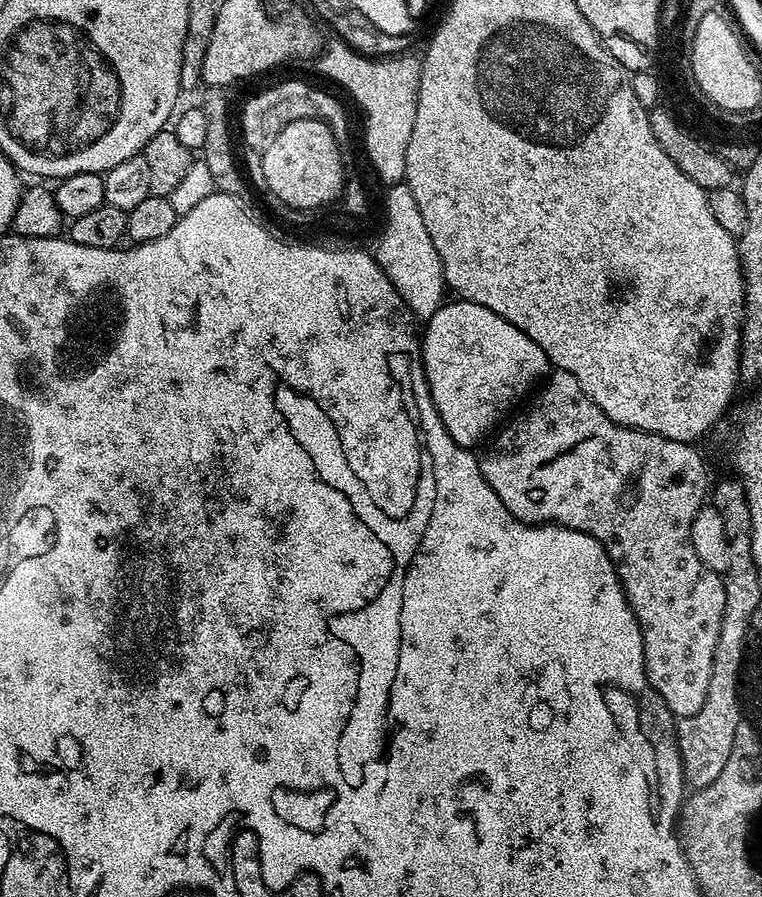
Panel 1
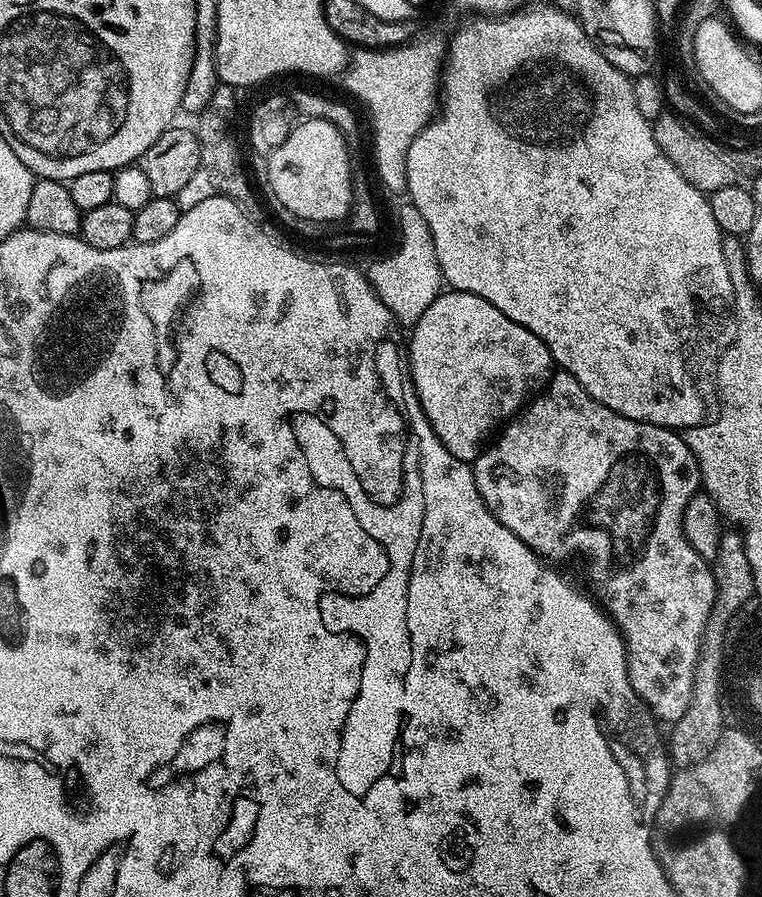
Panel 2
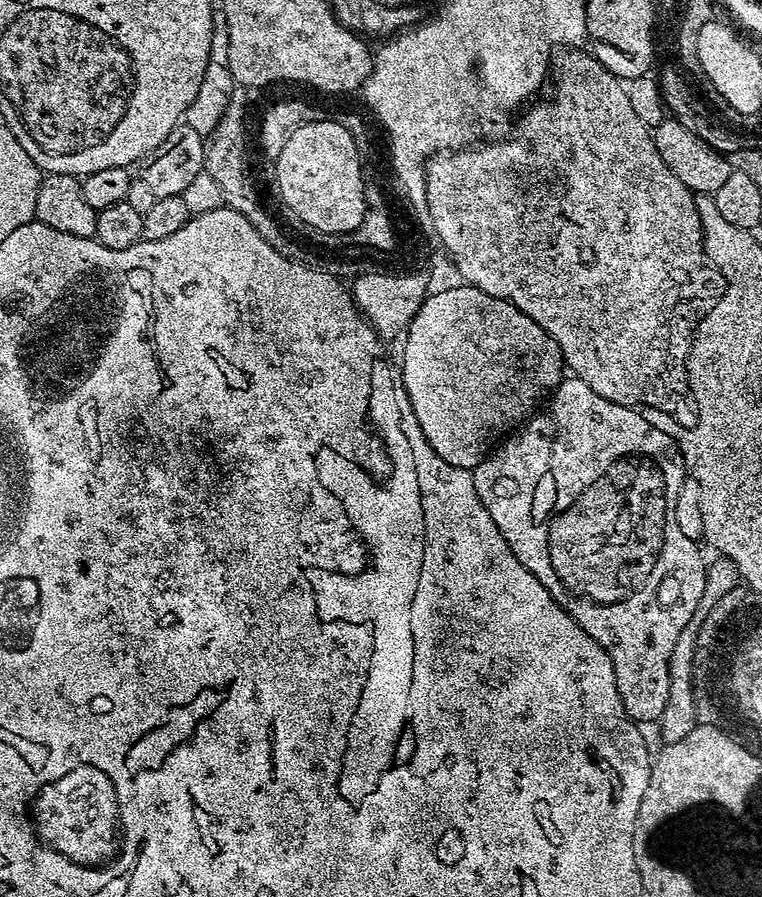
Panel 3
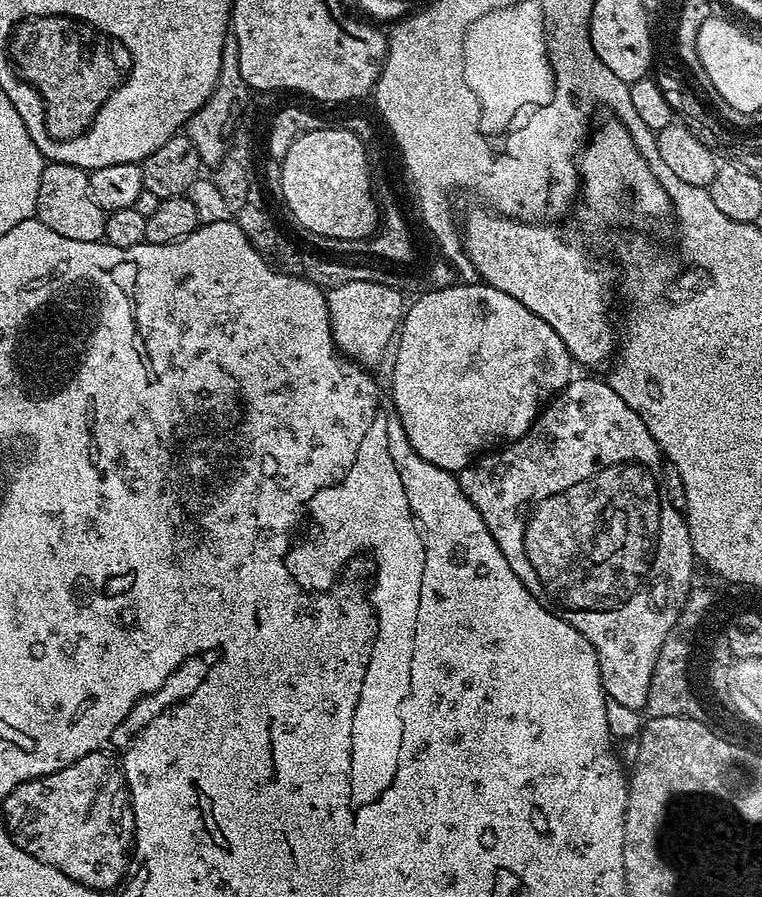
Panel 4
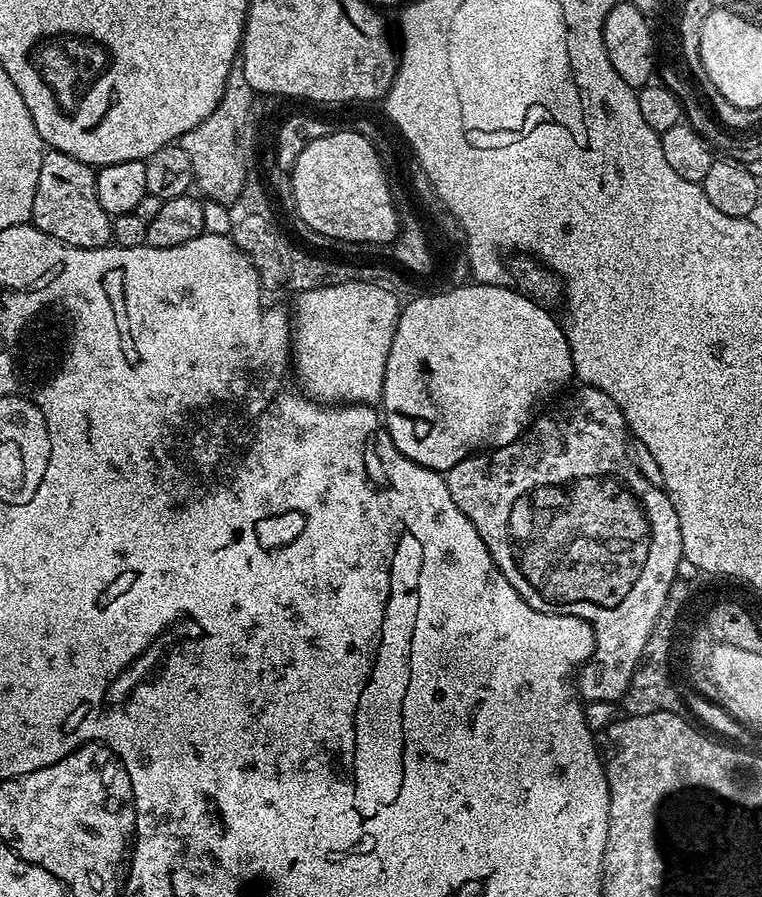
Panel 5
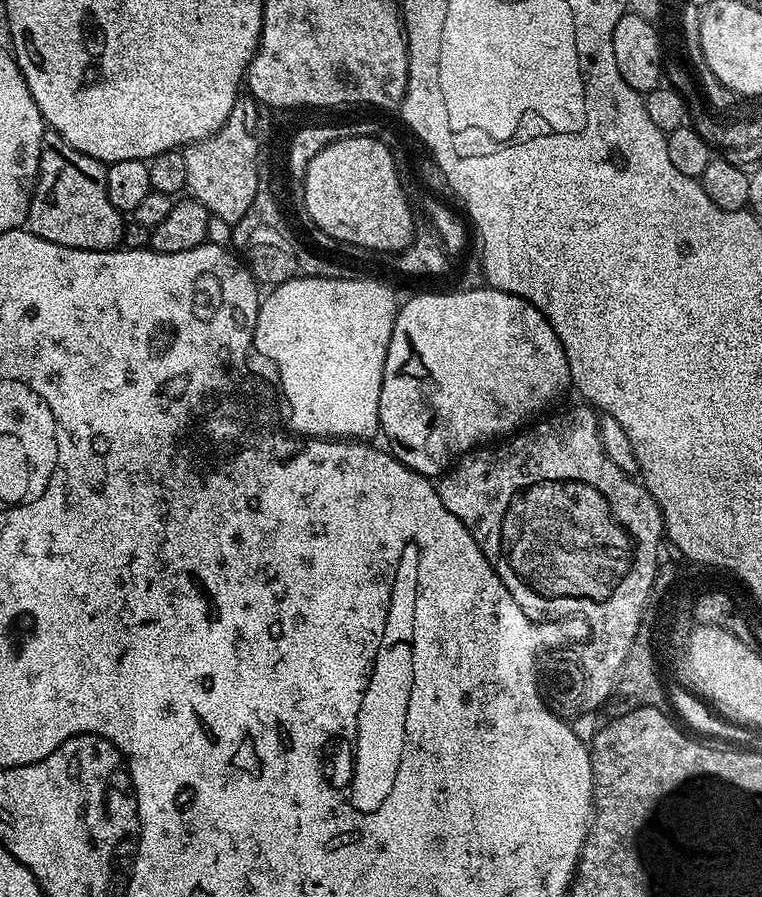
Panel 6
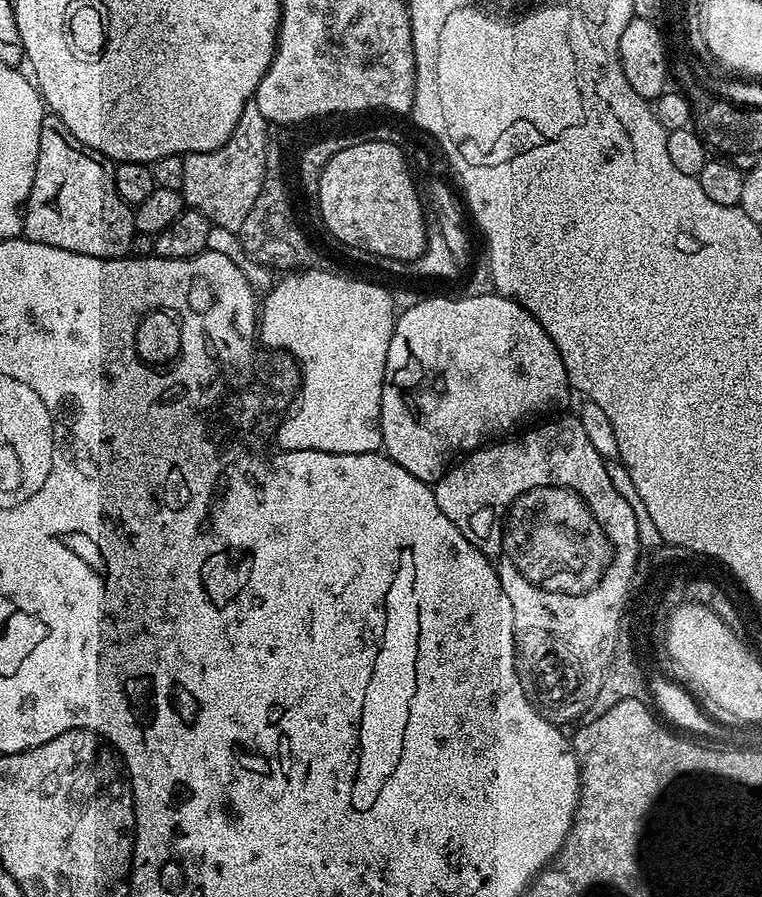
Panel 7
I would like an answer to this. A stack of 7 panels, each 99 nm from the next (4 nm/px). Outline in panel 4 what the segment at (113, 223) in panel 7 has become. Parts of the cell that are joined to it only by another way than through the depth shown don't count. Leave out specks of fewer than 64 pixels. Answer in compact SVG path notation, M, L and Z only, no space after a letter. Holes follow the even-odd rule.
M45 163L38 186L36 216L50 226L54 234L62 234L62 238L74 238L74 242L103 241L105 215L90 194L90 182L85 169L73 164Z

